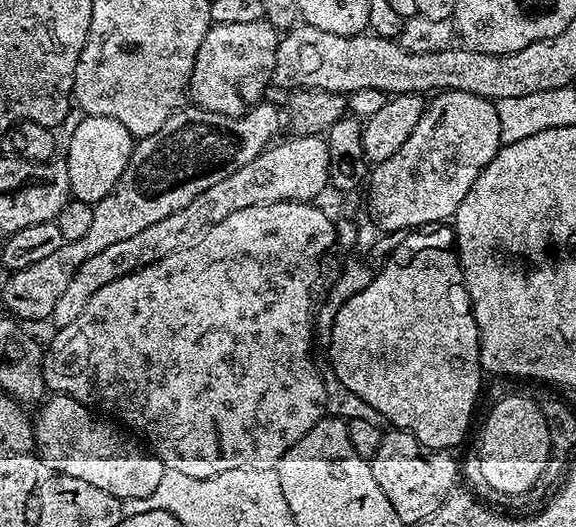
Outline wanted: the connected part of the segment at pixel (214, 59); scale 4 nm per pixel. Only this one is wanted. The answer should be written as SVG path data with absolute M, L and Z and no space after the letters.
M264 20L251 24L210 25L207 36L203 36L203 44L199 44L189 77L187 94L192 105L238 118L247 109L245 93L248 90L250 103L262 101L266 97L265 85L268 87L273 81L278 41L279 31Z

